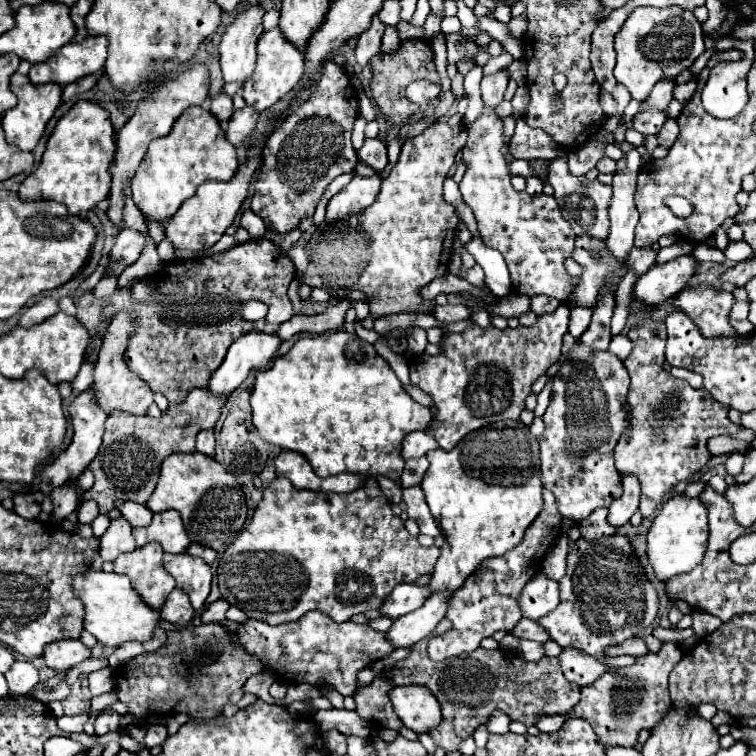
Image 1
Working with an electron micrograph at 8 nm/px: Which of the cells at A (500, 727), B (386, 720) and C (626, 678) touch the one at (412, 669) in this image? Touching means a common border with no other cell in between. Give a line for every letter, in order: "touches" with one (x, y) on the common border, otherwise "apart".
A: touches (502, 712)
B: touches (390, 676)
C: touches (561, 713)

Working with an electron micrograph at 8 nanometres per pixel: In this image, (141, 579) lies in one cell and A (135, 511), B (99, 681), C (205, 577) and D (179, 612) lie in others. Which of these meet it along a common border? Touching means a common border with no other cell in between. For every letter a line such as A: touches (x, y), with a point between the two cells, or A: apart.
A: apart
B: apart
C: touches (168, 571)
D: touches (167, 597)

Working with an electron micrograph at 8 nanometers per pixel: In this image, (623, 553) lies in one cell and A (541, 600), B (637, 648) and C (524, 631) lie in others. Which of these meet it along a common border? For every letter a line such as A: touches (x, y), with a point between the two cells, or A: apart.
A: touches (557, 604)
B: touches (617, 644)
C: touches (543, 628)

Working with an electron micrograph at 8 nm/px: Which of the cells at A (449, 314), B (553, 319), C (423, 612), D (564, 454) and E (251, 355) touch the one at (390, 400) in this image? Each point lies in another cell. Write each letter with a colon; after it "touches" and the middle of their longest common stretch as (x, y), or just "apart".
A: apart
B: touches (432, 416)
C: apart
D: apart
E: touches (267, 366)

